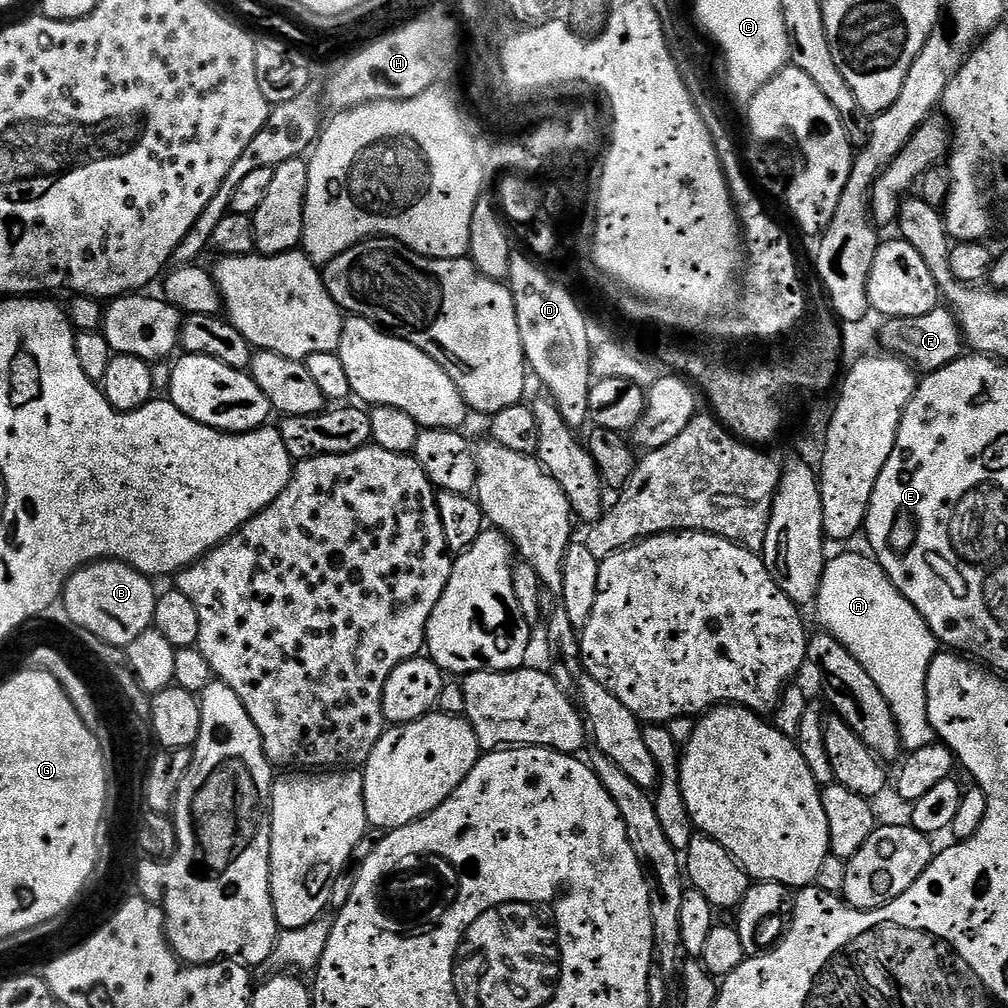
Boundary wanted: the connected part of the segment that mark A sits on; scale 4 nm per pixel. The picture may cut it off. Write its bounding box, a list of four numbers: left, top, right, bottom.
[814,552,938,752]

